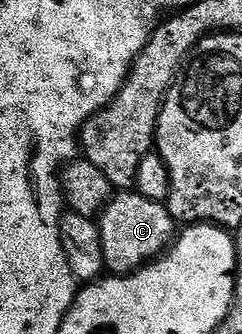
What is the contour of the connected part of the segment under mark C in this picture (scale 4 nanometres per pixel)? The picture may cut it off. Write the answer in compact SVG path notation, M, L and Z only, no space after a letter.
M136 190L111 195L96 223L104 250L105 271L115 276L127 276L143 264L157 260L176 239L176 222L165 204L152 202L152 198L144 198Z

